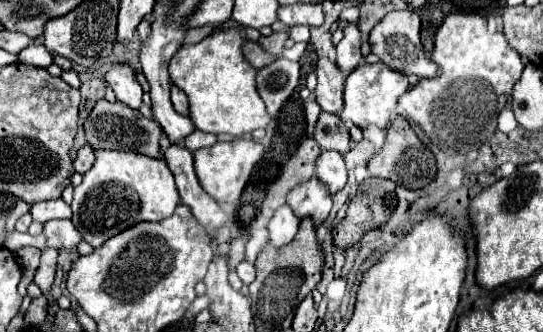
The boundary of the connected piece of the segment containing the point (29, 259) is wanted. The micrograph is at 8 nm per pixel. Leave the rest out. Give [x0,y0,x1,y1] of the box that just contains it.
[17,248,41,290]

